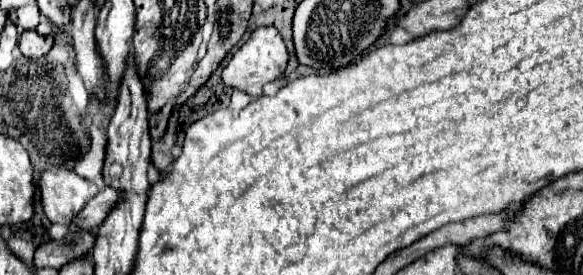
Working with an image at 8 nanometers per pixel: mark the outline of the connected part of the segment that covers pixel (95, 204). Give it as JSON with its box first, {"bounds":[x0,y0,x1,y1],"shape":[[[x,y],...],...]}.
{"bounds":[74,186,120,228],"shape":[[[106,186],[98,196],[94,196],[86,204],[86,208],[80,212],[74,228],[98,228],[106,220],[108,212],[116,206],[118,200],[120,200],[120,190]]]}

